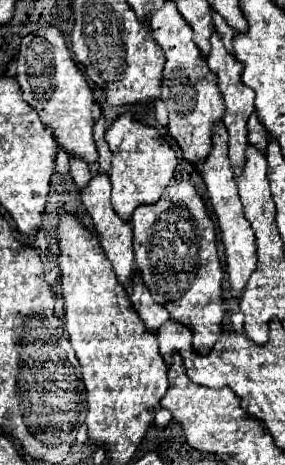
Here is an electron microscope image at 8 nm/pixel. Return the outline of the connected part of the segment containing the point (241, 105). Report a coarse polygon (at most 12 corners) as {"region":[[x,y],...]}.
{"region":[[211,36],[207,66],[227,106],[229,160],[243,170],[247,120],[255,92],[241,82],[243,64]]}

